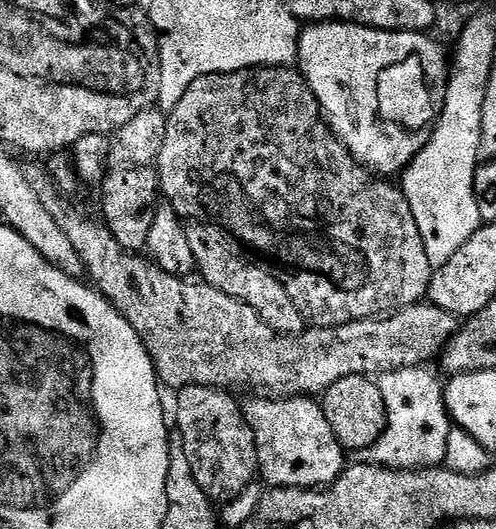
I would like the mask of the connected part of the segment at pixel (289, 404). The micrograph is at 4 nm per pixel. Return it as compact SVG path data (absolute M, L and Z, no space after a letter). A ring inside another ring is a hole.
M309 396L250 399L254 400L242 404L242 415L254 435L261 479L270 488L325 488L347 467L344 449L336 434L332 434L332 426L328 426L328 418L324 418L317 399Z

